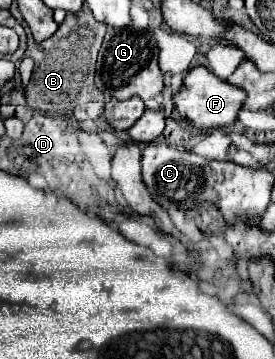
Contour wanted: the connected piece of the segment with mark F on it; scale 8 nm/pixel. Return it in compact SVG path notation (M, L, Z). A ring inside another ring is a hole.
M205 66L191 68L187 72L187 76L183 78L181 90L173 96L175 108L181 114L181 118L187 120L191 126L201 128L201 130L209 130L209 128L217 128L217 126L231 126L235 122L235 116L237 116L243 100L245 100L243 90L239 90L237 86L231 86L229 82L217 78Z

